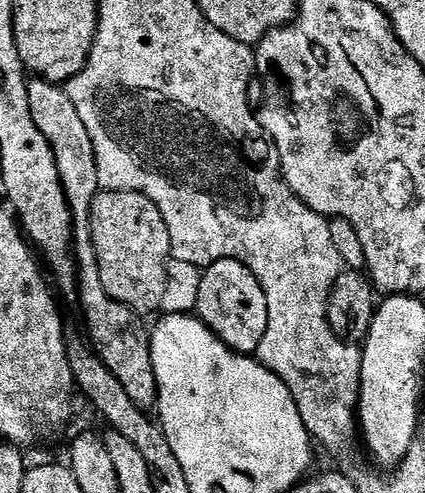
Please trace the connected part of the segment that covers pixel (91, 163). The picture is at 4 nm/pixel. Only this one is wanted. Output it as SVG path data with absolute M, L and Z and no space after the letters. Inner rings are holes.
M34 78L27 83L26 89L32 122L40 126L40 134L44 134L44 138L50 143L50 149L56 158L56 170L60 174L60 182L66 195L66 205L70 207L70 217L74 223L74 260L78 263L76 301L82 307L82 316L86 319L89 343L104 362L104 366L108 366L116 382L124 386L128 398L132 398L136 407L143 410L153 409L158 403L158 383L152 366L150 332L142 325L143 317L128 306L116 302L110 297L108 290L104 290L104 282L100 282L100 266L90 225L90 207L100 191L92 138L88 138L84 121L80 114L76 114L76 106L72 106L72 98L68 98L65 87Z

